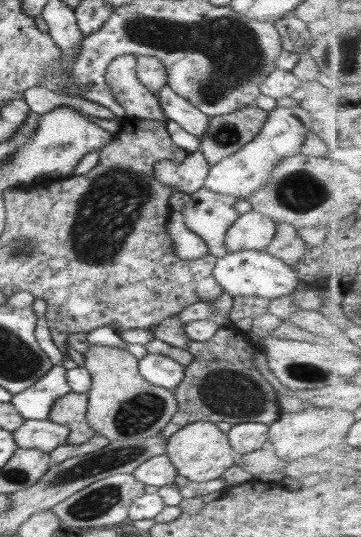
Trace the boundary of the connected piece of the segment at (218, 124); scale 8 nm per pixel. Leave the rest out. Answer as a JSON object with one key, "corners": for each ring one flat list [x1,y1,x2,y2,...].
{"corners":[[246,106,226,115,210,117,206,136,200,138,199,147,209,166,252,142,261,133,267,117,268,111,258,106]]}

